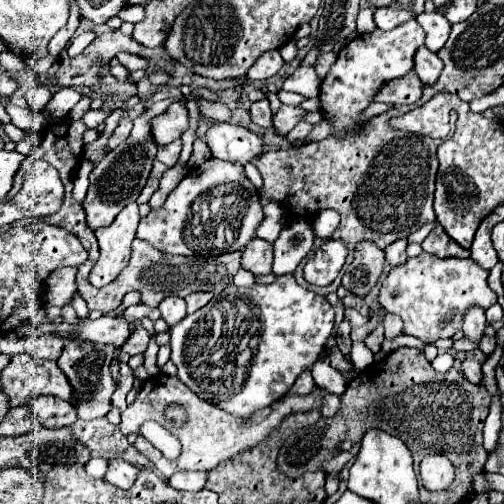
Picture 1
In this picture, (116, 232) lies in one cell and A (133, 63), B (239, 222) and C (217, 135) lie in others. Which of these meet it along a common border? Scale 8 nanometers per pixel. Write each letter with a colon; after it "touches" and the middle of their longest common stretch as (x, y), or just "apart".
A: apart
B: touches (137, 227)
C: apart

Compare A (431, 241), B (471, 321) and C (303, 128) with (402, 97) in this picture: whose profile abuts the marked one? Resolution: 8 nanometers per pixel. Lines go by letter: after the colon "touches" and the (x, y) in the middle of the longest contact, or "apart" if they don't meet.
A: apart
B: apart
C: apart

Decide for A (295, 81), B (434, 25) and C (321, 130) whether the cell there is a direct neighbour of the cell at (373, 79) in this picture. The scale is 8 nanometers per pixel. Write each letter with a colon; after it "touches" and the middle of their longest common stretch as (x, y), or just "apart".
A: touches (320, 87)
B: touches (422, 28)
C: touches (332, 125)

